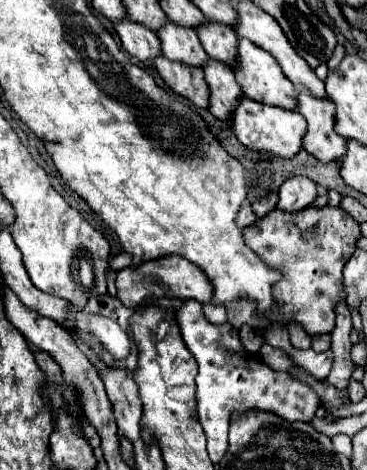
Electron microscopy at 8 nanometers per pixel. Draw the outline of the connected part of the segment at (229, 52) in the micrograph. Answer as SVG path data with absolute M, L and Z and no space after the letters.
M205 23L197 27L197 35L201 39L203 49L211 59L219 59L223 65L235 63L235 47L239 37L233 29L221 25L221 23Z

